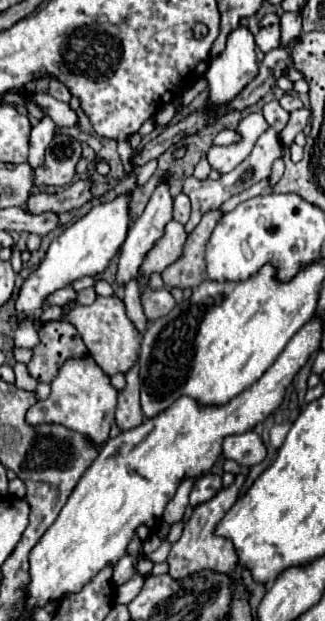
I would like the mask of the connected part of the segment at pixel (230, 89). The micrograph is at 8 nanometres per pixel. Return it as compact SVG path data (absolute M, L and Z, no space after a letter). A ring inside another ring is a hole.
M241 26L231 32L227 48L211 60L205 78L211 88L209 104L213 108L233 100L257 76L257 58L245 60L245 54L255 54L253 50L253 36Z

